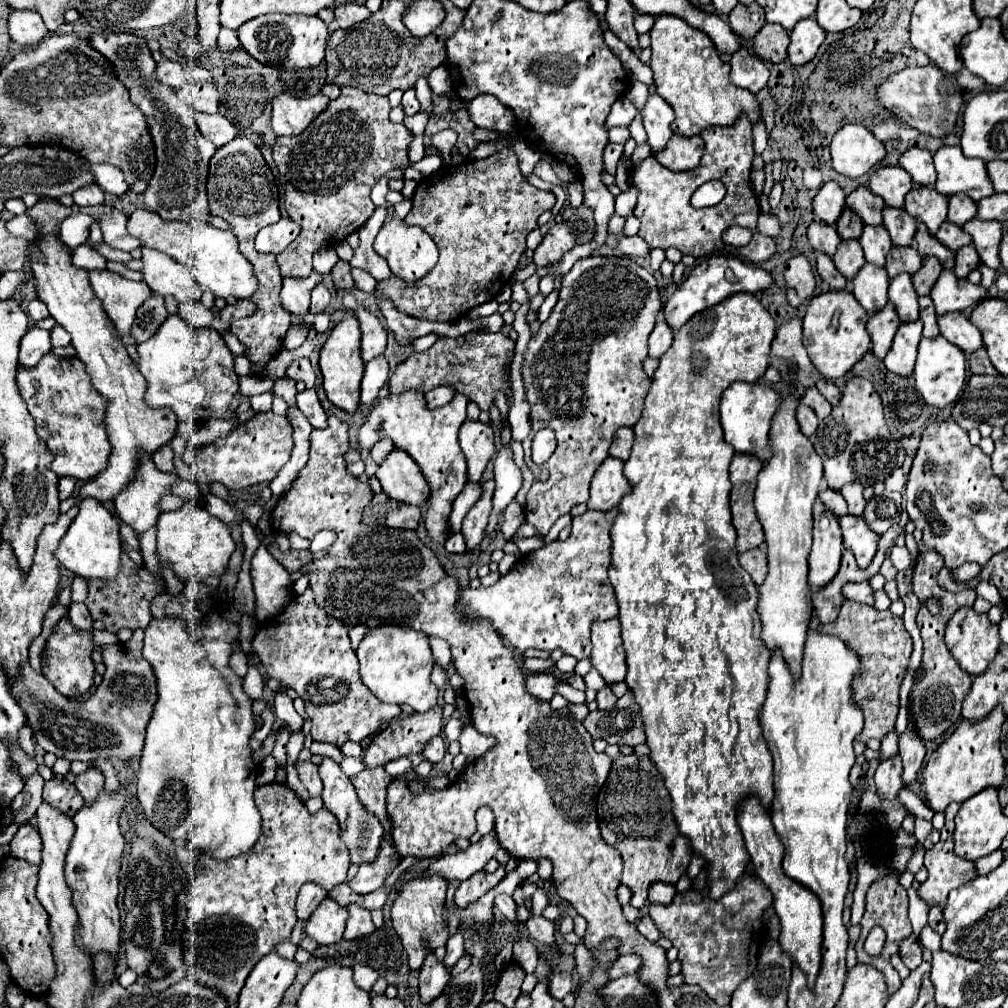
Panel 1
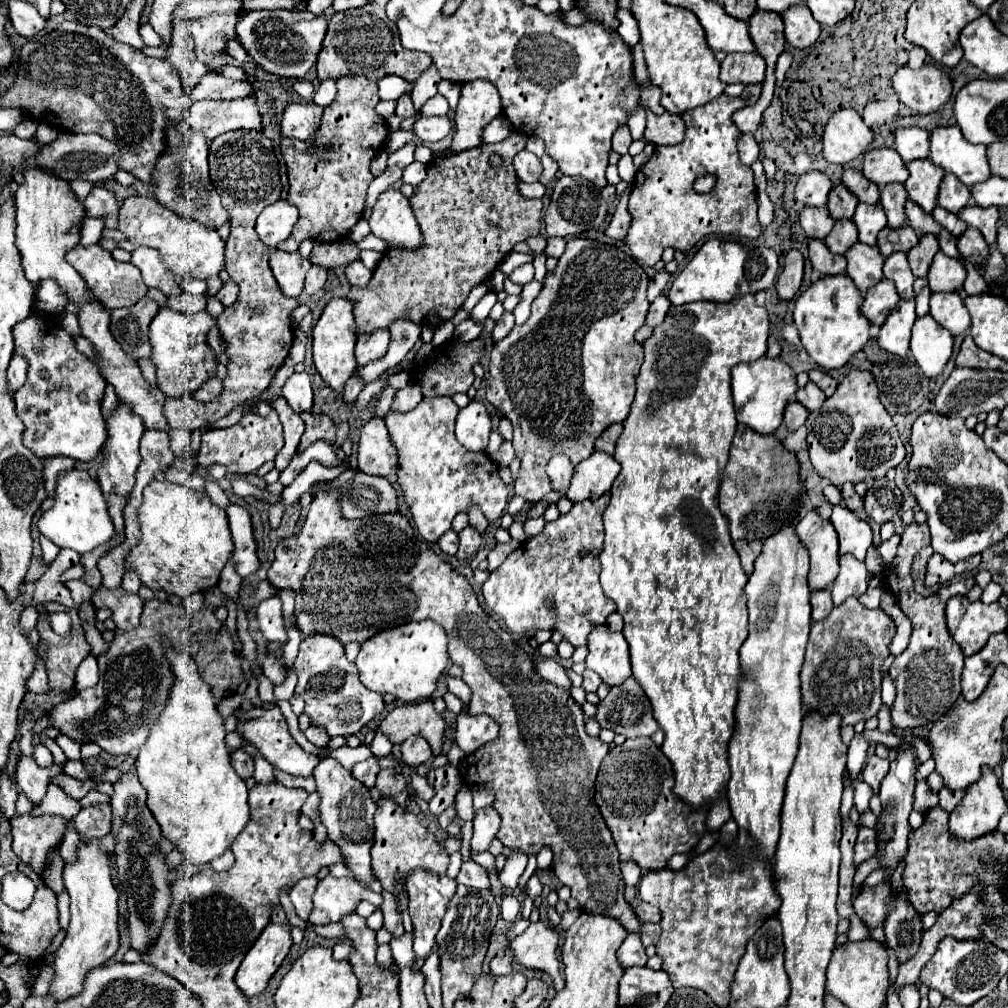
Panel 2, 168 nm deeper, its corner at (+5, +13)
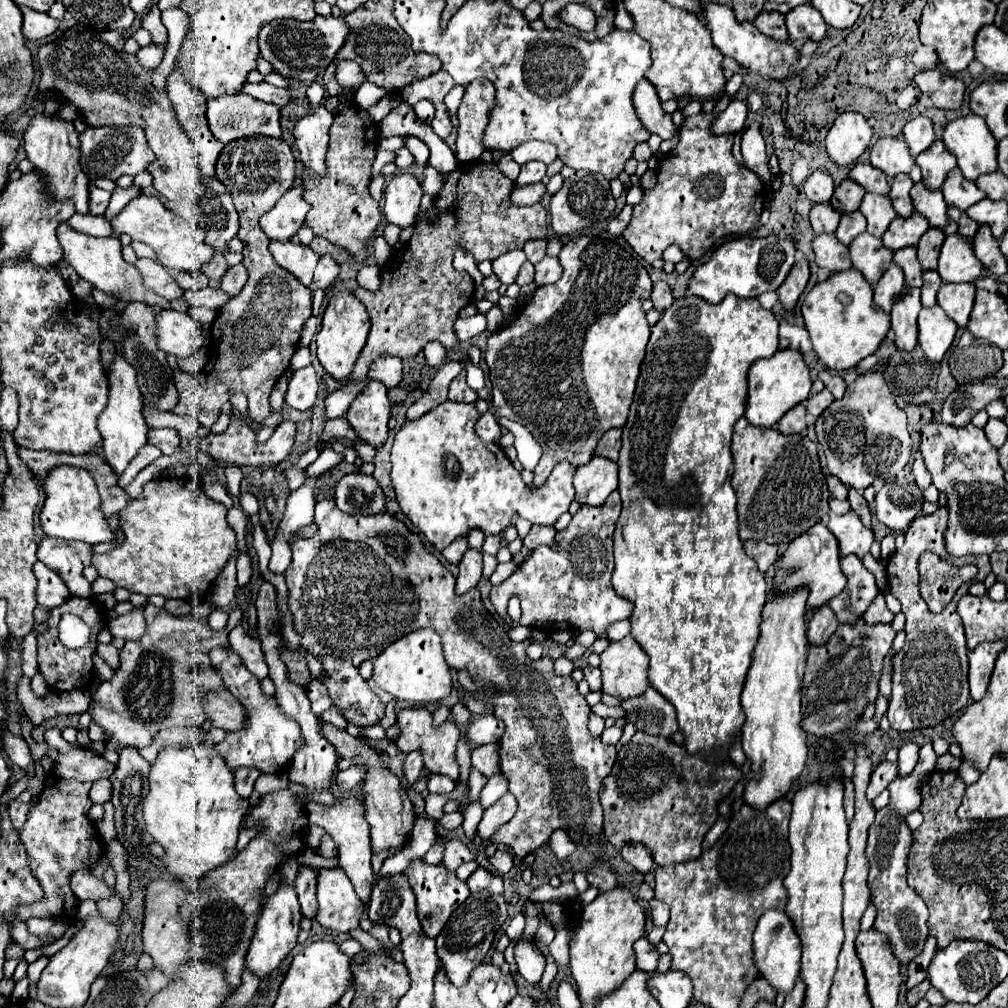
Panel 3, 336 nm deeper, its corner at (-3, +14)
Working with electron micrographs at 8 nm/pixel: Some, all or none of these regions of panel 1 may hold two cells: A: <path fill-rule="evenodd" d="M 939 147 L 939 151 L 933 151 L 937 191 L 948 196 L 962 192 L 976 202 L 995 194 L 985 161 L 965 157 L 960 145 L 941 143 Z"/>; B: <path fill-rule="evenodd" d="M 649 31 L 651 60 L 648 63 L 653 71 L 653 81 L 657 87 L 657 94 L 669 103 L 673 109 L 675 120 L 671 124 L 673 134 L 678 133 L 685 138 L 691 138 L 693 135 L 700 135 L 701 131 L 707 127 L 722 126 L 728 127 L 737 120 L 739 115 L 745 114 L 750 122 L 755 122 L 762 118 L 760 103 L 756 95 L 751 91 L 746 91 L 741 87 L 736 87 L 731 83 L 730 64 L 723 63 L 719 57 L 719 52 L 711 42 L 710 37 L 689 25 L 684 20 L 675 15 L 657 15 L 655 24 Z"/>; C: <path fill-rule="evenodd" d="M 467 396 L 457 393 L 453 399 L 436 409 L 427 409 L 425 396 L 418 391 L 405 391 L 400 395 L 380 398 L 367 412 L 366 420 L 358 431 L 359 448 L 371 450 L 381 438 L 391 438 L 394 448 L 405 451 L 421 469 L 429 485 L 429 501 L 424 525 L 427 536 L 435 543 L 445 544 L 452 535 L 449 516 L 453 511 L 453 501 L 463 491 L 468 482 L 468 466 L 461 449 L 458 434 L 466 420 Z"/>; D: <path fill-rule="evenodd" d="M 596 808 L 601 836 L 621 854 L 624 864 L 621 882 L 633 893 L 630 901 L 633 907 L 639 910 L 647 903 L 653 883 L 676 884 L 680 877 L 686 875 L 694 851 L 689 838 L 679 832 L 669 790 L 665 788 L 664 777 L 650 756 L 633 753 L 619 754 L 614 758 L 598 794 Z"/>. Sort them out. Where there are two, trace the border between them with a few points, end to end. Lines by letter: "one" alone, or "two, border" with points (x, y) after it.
A: one
B: one
C: one
D: one

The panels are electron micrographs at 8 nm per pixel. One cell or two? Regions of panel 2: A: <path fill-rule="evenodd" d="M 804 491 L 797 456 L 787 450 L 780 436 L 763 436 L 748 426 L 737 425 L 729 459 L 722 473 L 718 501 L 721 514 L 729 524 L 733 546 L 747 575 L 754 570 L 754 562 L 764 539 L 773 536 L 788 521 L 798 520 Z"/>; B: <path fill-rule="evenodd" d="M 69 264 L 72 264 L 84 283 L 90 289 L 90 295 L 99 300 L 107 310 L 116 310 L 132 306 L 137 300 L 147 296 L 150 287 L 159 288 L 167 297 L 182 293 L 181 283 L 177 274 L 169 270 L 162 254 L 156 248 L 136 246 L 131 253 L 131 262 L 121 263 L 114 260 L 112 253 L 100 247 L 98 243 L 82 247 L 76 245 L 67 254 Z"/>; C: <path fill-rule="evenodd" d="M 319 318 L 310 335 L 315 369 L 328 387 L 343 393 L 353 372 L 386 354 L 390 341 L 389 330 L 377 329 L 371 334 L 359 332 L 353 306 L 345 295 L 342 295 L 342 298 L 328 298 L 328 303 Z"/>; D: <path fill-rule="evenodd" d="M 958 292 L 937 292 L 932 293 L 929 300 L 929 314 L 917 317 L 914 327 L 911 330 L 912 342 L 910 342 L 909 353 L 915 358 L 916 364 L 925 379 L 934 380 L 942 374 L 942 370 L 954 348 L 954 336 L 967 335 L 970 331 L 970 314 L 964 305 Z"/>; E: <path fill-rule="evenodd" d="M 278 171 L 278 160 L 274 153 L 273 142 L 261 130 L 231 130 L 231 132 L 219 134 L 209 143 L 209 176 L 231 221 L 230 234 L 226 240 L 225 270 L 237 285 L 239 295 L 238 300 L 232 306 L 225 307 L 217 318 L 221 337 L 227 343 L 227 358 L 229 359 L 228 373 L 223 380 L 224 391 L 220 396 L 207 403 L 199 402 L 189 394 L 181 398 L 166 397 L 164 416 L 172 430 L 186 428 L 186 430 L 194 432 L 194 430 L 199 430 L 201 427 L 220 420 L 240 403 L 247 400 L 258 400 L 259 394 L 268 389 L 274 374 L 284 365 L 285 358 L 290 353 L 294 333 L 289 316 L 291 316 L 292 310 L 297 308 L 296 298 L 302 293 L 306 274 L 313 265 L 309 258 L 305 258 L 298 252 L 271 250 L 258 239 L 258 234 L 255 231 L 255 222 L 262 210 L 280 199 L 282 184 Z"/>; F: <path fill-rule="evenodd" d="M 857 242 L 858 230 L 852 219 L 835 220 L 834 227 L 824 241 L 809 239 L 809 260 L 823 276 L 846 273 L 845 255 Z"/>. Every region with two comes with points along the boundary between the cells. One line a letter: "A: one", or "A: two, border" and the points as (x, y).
A: two, border (762, 541), (759, 539), (749, 540), (741, 538), (733, 543)
B: two, border (130, 262), (139, 270), (142, 281), (149, 288)
C: two, border (359, 332), (356, 335), (354, 345), (354, 357), (359, 366)
D: two, border (929, 315), (941, 325), (952, 337)
E: two, border (271, 250), (268, 262), (273, 278), (284, 294), (295, 299)
F: two, border (822, 241), (833, 253), (844, 255)

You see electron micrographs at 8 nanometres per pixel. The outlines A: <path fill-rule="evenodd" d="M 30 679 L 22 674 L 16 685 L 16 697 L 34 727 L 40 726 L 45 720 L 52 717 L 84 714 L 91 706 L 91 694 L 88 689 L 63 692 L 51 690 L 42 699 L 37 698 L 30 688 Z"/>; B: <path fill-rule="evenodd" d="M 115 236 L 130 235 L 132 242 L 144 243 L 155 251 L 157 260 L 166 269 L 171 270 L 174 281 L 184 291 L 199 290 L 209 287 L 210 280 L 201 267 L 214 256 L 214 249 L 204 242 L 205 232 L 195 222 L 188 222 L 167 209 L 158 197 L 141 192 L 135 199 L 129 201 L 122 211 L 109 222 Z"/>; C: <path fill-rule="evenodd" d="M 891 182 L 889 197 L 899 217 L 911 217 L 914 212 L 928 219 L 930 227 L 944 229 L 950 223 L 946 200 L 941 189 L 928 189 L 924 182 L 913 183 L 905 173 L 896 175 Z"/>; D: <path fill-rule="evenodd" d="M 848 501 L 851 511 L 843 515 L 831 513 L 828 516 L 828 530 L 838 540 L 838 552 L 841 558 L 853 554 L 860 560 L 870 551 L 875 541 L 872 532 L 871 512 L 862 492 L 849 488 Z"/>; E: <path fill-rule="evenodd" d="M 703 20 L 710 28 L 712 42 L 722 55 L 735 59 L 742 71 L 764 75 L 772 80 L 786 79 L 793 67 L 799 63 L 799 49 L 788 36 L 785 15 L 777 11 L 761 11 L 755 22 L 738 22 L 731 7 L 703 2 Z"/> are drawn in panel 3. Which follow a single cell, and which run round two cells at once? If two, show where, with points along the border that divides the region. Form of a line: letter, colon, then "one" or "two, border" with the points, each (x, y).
A: one
B: two, border (200, 270), (175, 270), (172, 273)
C: two, border (914, 183), (909, 189), (909, 197), (915, 211)
D: two, border (851, 511), (860, 520), (871, 530)
E: two, border (754, 23), (767, 36), (777, 40), (789, 38)

